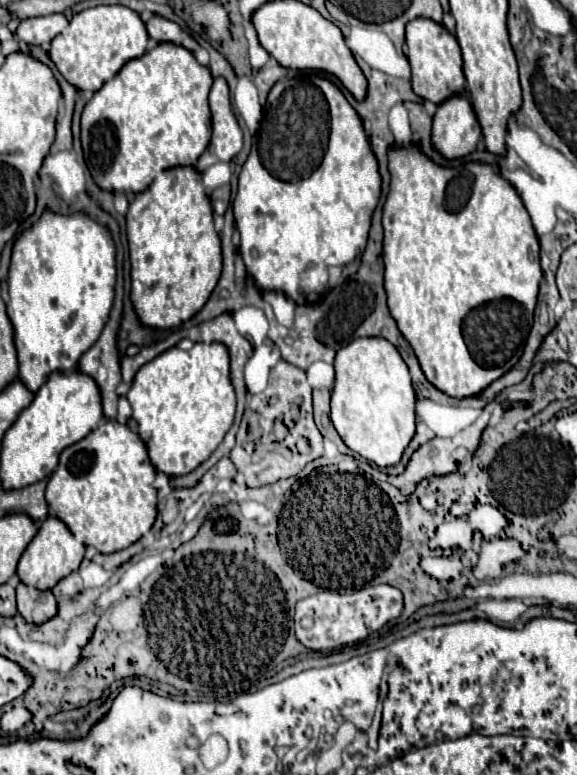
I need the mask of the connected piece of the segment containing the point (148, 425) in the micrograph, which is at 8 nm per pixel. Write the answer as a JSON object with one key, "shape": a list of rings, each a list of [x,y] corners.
{"shape":[[[194,344],[192,350],[170,348],[164,354],[156,356],[152,362],[144,364],[134,382],[130,392],[126,394],[132,406],[132,418],[138,424],[138,436],[146,444],[148,458],[156,472],[172,476],[184,476],[196,470],[202,462],[210,458],[210,454],[218,448],[224,434],[232,426],[234,410],[236,410],[236,396],[230,382],[230,358],[224,344]]]}

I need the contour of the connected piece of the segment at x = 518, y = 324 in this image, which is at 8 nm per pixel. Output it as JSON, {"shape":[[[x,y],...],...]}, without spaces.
{"shape":[[[418,146],[410,148],[390,148],[388,152],[388,170],[390,170],[390,190],[386,196],[384,212],[382,212],[382,228],[384,228],[384,250],[382,250],[382,260],[384,260],[384,288],[388,294],[388,310],[392,318],[398,324],[398,330],[402,336],[408,340],[412,346],[420,368],[428,382],[432,382],[438,390],[452,398],[468,398],[480,394],[480,390],[488,388],[496,378],[504,376],[508,370],[512,370],[526,346],[528,332],[532,328],[534,320],[534,308],[536,308],[536,298],[538,298],[538,286],[542,280],[542,268],[540,268],[540,256],[538,256],[538,238],[534,234],[530,216],[522,204],[522,198],[518,192],[488,164],[462,164],[460,168],[442,168],[428,160]]]}

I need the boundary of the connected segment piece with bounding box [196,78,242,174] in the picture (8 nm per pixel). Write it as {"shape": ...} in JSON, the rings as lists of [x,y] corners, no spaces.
{"shape":[[[224,78],[214,80],[208,104],[212,112],[212,140],[196,164],[200,174],[216,162],[230,162],[242,150],[242,130],[232,112],[230,92]]]}

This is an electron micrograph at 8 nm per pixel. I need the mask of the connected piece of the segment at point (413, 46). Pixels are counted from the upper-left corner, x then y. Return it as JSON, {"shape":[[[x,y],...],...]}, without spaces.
{"shape":[[[416,18],[406,26],[406,46],[408,62],[412,68],[412,88],[422,100],[430,100],[436,106],[452,96],[462,96],[466,78],[462,70],[462,54],[456,38],[438,22]]]}

